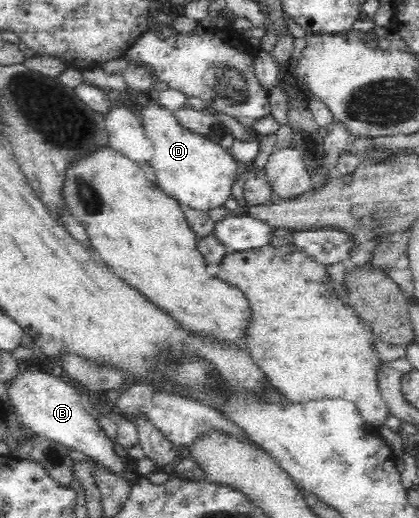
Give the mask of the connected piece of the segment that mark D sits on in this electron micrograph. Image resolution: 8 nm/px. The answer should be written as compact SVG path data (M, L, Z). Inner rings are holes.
M158 102L145 103L145 109L142 105L141 114L143 125L155 146L155 155L149 166L156 174L156 185L175 198L182 207L207 212L225 205L225 201L231 197L235 177L242 169L233 155L209 138L181 127L172 112Z

